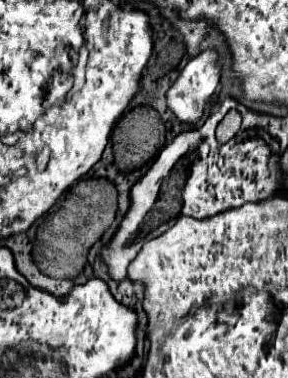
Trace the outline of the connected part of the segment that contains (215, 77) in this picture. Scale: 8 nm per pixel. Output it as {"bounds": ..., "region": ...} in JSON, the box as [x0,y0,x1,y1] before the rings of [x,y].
{"bounds":[166,50,220,126],"region":[[[214,50],[192,58],[166,92],[166,104],[178,122],[196,126],[204,114],[206,102],[218,88],[220,64]]]}

